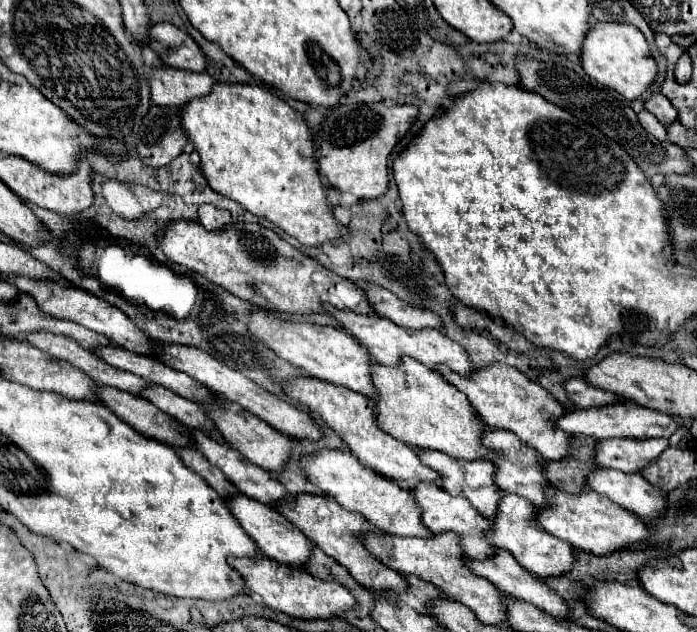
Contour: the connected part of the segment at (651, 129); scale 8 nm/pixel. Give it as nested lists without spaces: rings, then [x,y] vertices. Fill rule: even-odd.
[[[642,111],[642,113],[638,115],[638,119],[640,119],[642,127],[644,127],[650,135],[654,135],[656,139],[666,139],[666,127],[664,127],[650,111]]]

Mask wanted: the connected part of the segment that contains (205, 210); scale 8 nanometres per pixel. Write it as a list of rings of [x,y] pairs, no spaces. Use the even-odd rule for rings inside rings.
[[[202,205],[198,213],[200,213],[200,217],[198,217],[200,223],[208,231],[218,231],[218,229],[222,229],[222,227],[232,223],[230,213],[226,209],[216,209],[214,205]]]

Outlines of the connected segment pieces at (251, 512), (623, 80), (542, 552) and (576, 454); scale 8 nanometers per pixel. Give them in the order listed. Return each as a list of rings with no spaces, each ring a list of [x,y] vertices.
[[[238,495],[232,497],[230,501],[226,501],[232,515],[240,521],[240,525],[246,529],[246,533],[256,541],[256,545],[260,547],[260,551],[278,561],[278,563],[286,563],[290,567],[304,567],[312,555],[312,547],[314,543],[296,527],[292,525],[286,517],[282,517],[274,507],[266,505],[266,503],[258,503],[246,495]]]
[[[596,23],[584,39],[582,67],[592,79],[618,91],[628,101],[638,99],[658,77],[658,65],[650,55],[646,37],[638,27],[626,23]]]
[[[504,493],[498,505],[498,515],[494,519],[494,529],[488,533],[488,541],[498,549],[510,551],[516,557],[516,561],[536,577],[542,577],[542,579],[564,577],[572,571],[576,563],[576,557],[578,557],[576,547],[550,535],[538,523],[538,519],[534,519],[534,511],[538,511],[538,507],[528,499],[522,499],[512,493]]]
[[[576,435],[570,445],[572,457],[564,461],[550,461],[546,463],[546,477],[548,481],[564,491],[564,493],[580,493],[588,489],[588,475],[598,467],[596,465],[596,437],[588,435]]]

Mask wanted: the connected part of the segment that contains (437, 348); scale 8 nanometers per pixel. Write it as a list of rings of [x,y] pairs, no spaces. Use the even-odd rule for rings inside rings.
[[[332,305],[326,307],[326,311],[330,315],[336,315],[336,319],[344,325],[344,329],[354,335],[364,347],[368,347],[368,351],[372,353],[372,357],[382,363],[382,365],[398,365],[402,357],[412,357],[420,363],[424,363],[426,367],[438,367],[438,365],[450,365],[452,371],[470,377],[476,367],[472,365],[468,351],[464,347],[460,347],[458,343],[454,343],[452,339],[448,339],[446,335],[442,335],[442,331],[436,329],[422,329],[422,331],[414,331],[414,329],[406,329],[400,327],[396,323],[392,323],[386,317],[378,317],[378,315],[358,315],[352,311],[338,311]]]

